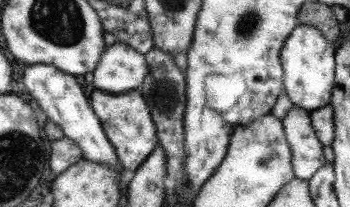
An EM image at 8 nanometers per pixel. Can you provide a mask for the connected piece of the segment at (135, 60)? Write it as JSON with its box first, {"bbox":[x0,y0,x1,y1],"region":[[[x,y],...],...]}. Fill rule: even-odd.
{"bbox":[93,40,149,93],"region":[[[119,40],[105,49],[101,61],[93,71],[95,89],[108,93],[126,93],[136,90],[149,75],[145,54]]]}

